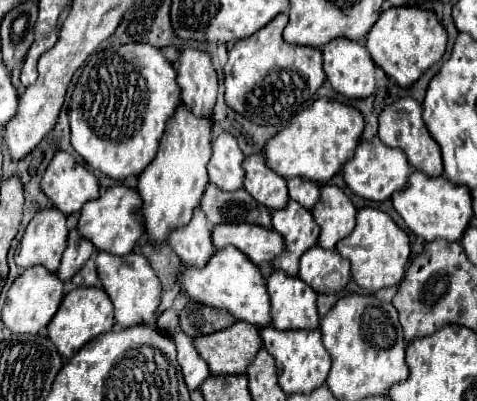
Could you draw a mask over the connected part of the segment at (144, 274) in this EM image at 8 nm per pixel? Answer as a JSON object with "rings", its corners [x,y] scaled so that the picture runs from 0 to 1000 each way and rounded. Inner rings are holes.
{"rings":[[[205,626],[201,666],[205,666],[205,696],[239,756],[243,805],[252,815],[273,815],[285,805],[323,810],[327,771],[335,756],[335,701],[327,691],[327,681],[319,676],[310,646],[294,631],[243,641],[243,636],[231,636],[222,626],[218,631]]]}

